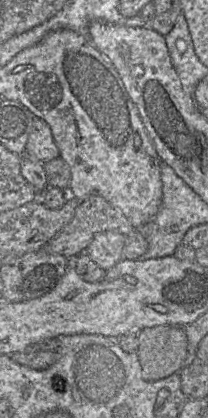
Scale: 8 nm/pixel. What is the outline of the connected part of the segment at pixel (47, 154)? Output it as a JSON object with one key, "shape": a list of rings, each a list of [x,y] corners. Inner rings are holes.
{"shape":[[[36,116],[26,145],[25,156],[42,163],[60,157],[50,126]]]}

